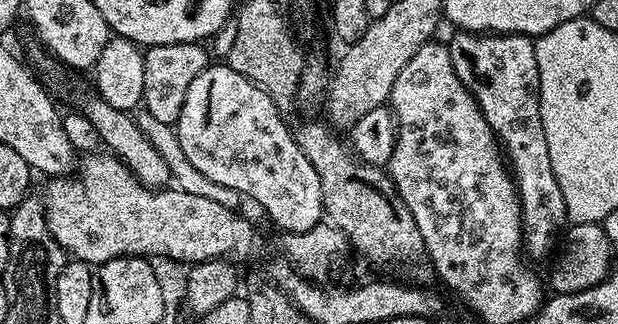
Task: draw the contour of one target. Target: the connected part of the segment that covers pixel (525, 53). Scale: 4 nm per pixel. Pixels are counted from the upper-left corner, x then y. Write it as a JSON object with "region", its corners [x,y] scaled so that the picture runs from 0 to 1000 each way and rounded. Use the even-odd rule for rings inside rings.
{"region":[[[738,96],[733,105],[722,127],[728,194],[735,194],[741,244],[748,244],[773,318],[786,380],[793,380],[828,552],[835,562],[835,599],[841,608],[848,679],[848,769],[856,796],[880,793],[892,775],[906,704],[908,719],[914,704],[919,667],[916,614],[909,614],[909,577],[903,577],[903,552],[896,552],[896,515],[890,515],[883,404],[877,404],[866,123],[841,102]]]}

